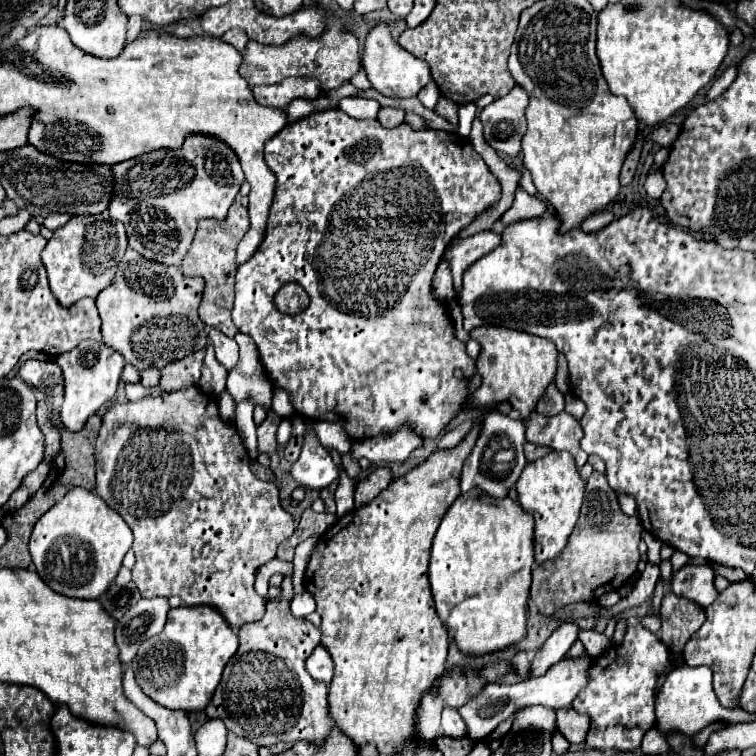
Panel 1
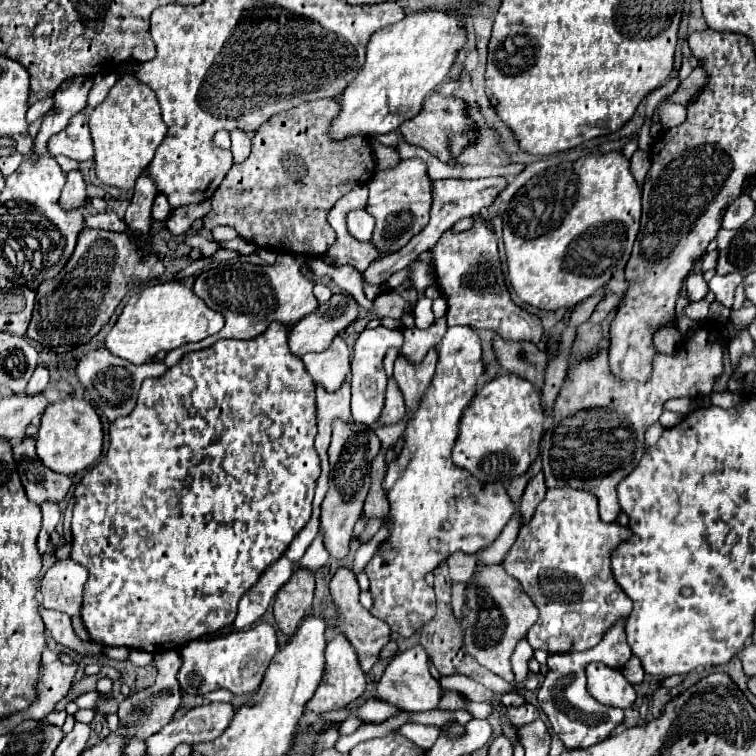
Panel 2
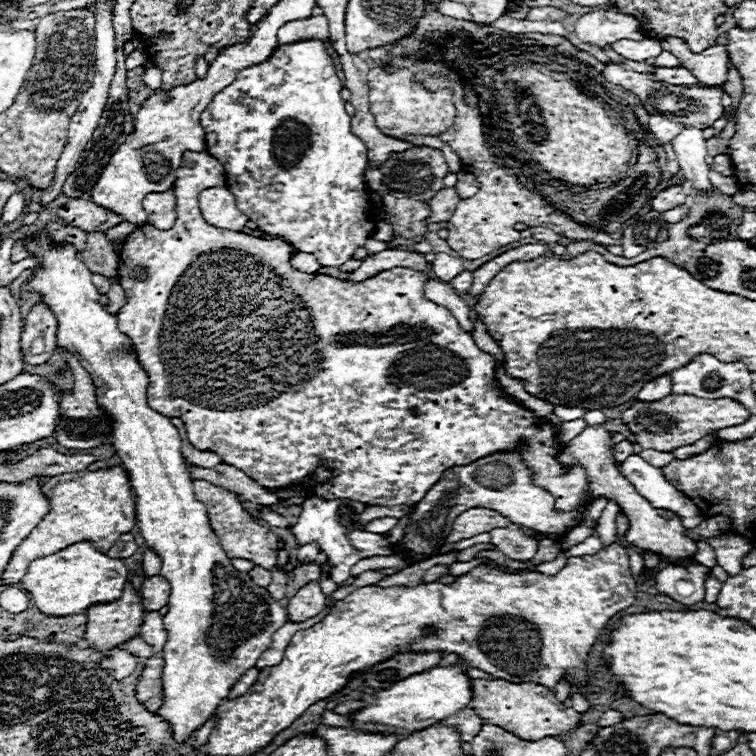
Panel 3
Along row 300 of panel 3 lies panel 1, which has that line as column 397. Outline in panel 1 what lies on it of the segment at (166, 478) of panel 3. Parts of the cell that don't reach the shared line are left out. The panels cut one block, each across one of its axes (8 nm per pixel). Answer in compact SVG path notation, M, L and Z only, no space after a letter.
M380 24L374 26L372 32L366 38L366 46L364 46L364 60L362 66L366 68L368 80L372 82L372 86L388 96L388 98L414 98L418 96L418 92L432 80L430 76L430 68L426 62L418 60L416 56L412 56L410 52L406 52L392 36L390 36L390 28Z

